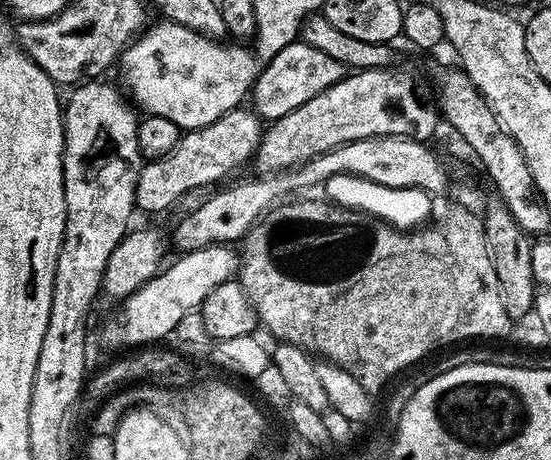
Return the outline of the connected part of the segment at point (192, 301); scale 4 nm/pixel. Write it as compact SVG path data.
M226 244L184 252L177 258L124 300L122 325L113 323L107 329L111 344L137 347L164 340L161 338L170 336L183 317L202 306L213 289L230 282L238 274L241 262L238 252Z

